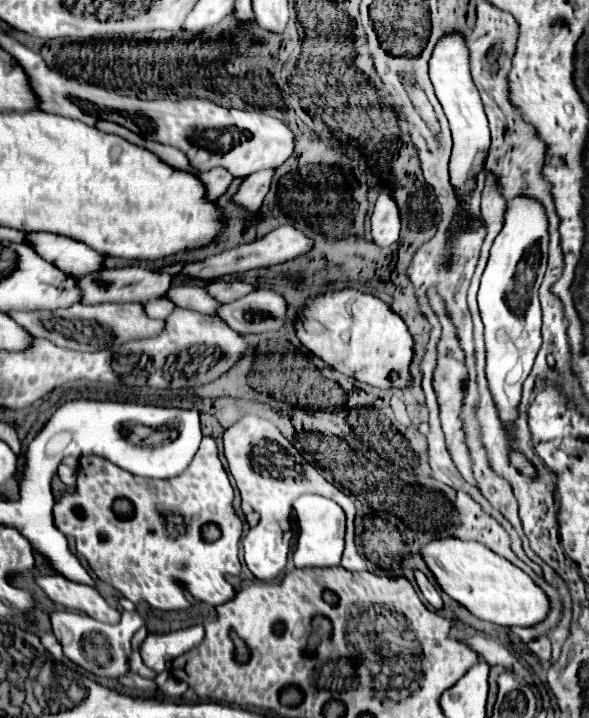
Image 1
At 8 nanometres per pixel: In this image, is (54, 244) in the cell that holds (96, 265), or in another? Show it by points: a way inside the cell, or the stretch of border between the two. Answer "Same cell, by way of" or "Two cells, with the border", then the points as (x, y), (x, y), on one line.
Same cell, by way of (75, 254)

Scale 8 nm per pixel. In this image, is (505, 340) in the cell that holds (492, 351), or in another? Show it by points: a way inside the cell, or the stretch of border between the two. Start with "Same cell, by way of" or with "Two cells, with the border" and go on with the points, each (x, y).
Same cell, by way of (498, 347)

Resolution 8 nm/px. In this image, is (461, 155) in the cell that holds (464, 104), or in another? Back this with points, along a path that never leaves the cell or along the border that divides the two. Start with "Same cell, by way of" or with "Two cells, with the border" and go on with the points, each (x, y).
Same cell, by way of (475, 138)

